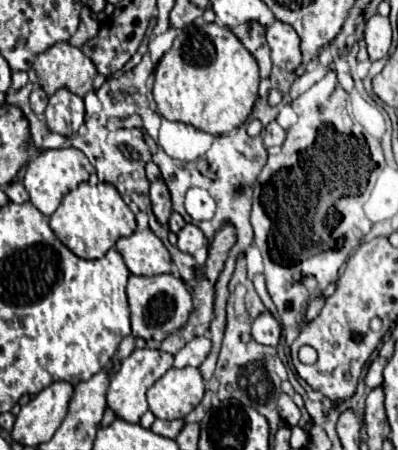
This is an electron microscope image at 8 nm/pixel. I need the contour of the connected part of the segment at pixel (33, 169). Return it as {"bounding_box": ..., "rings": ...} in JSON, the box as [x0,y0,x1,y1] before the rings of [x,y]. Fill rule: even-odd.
{"bounding_box":[24,146,94,216],"rings":[[[66,146],[66,148],[58,148],[58,150],[42,150],[38,154],[38,158],[34,158],[24,174],[24,186],[30,194],[30,202],[46,216],[50,216],[58,204],[62,202],[62,198],[74,190],[80,182],[86,182],[90,175],[94,172],[94,167],[86,158],[84,152]]]}

